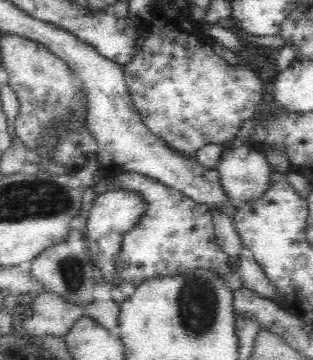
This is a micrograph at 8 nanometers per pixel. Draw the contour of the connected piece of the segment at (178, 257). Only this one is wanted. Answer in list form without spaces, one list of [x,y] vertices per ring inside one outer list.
[[[133,171],[114,174],[111,189],[143,195],[146,208],[144,216],[124,234],[121,252],[114,264],[120,283],[132,282],[139,286],[155,276],[177,276],[199,268],[211,270],[221,277],[231,273],[229,259],[217,244],[212,212],[207,205],[183,196],[161,181]]]

